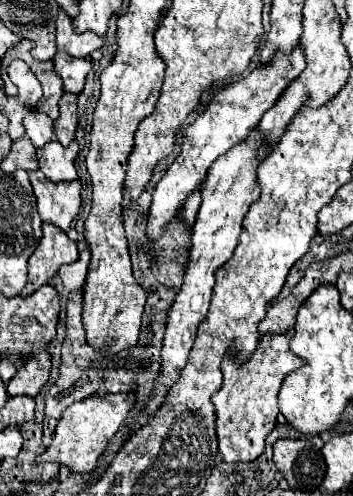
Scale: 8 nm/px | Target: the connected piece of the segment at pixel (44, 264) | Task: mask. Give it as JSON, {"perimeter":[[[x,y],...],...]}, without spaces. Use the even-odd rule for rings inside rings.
{"perimeter":[[[45,222],[43,236],[33,256],[29,258],[29,280],[27,286],[21,290],[21,296],[29,296],[43,284],[49,284],[49,280],[63,264],[73,264],[77,258],[77,244],[69,240],[61,228],[55,228],[53,224]]]}

